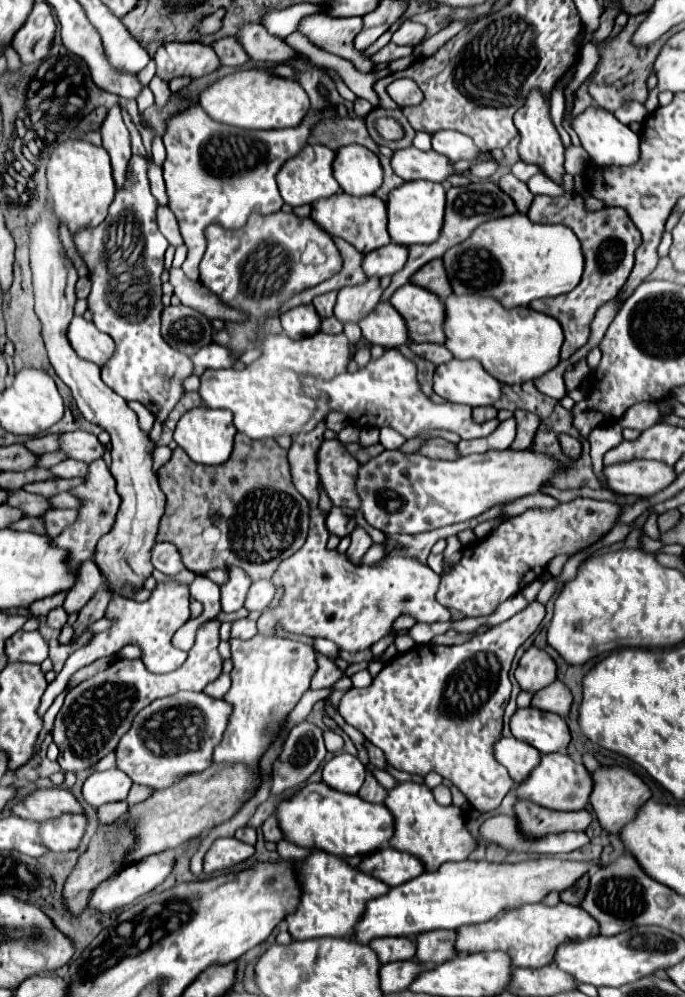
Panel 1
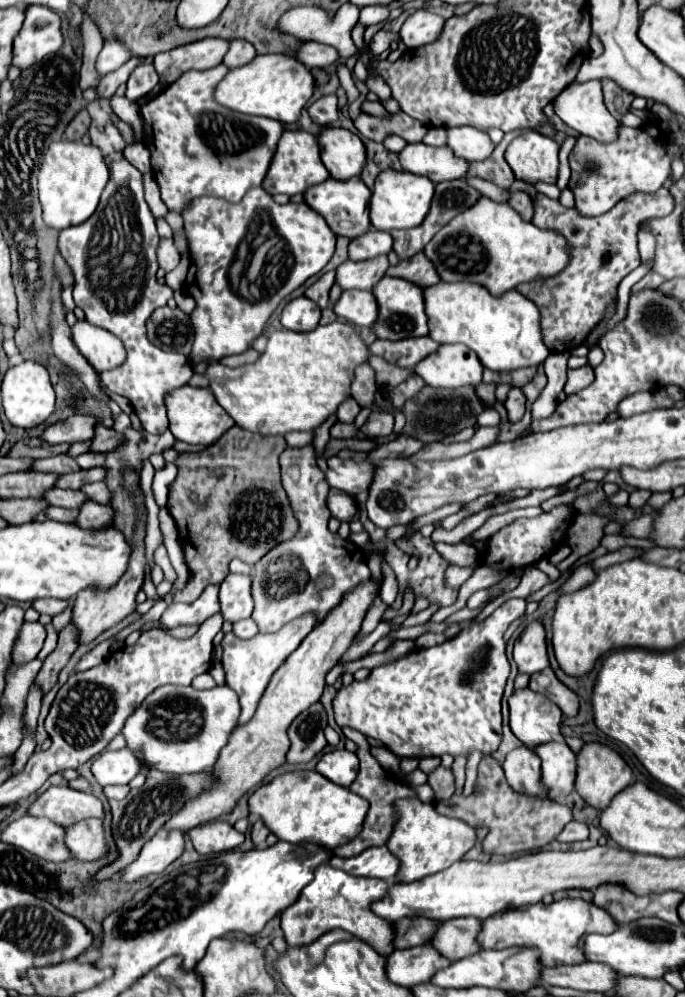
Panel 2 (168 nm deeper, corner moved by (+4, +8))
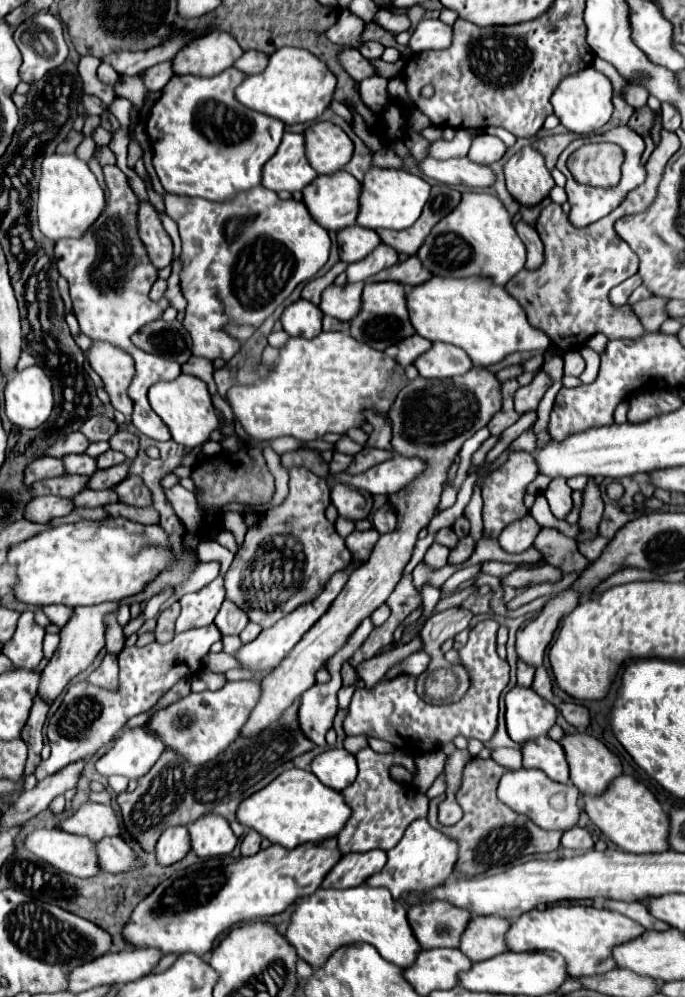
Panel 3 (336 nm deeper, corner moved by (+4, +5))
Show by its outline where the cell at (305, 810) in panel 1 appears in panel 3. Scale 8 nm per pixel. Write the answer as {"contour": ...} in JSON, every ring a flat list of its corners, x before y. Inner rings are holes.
{"contour":[[304,769,284,771,270,785,244,799,236,809,236,819,242,827,250,827,286,849,294,849,306,841,336,837,348,821,348,815,350,807,344,803,344,797,338,791,324,787,316,775]]}

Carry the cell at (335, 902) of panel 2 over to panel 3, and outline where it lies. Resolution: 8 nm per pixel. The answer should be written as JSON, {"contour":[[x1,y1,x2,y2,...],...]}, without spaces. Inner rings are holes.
{"contour":[[366,885,346,891,318,889,296,907,286,931,286,939,296,947,298,957,314,969,320,969,338,947,360,941,374,945,386,961,392,961,402,969,410,967,422,951,406,919,406,907,402,905,400,913,396,913,394,897,386,889,372,889]]}

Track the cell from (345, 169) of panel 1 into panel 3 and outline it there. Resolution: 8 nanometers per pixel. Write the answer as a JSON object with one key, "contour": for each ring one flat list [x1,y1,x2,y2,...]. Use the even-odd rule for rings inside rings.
{"contour":[[316,121,304,129,306,157,316,173,340,171,350,159,354,145,348,135,330,121]]}

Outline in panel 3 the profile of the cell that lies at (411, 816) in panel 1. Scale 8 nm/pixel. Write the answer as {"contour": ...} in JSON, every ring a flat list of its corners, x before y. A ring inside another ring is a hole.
{"contour":[[418,819,406,829,400,843,388,851,388,863,384,865,384,869,372,875,370,881,366,881,366,885,386,887,398,901,412,893,422,897,424,893,430,893,432,889,444,885,446,879,450,879,456,859,458,859,456,841,430,827,426,819]]}

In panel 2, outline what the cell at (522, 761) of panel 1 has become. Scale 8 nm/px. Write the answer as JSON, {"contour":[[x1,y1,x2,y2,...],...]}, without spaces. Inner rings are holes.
{"contour":[[520,746,506,754,502,764,506,780,516,792,528,792,530,796,546,796,544,786,540,784,540,758,528,748]]}

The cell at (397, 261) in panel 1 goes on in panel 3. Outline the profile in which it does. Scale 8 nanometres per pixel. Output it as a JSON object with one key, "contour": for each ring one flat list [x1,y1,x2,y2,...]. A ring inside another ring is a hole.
{"contour":[[346,227,338,231,338,247,340,247,340,259,346,263,356,263,364,259,376,245,380,243,380,237,376,231,366,227]]}

